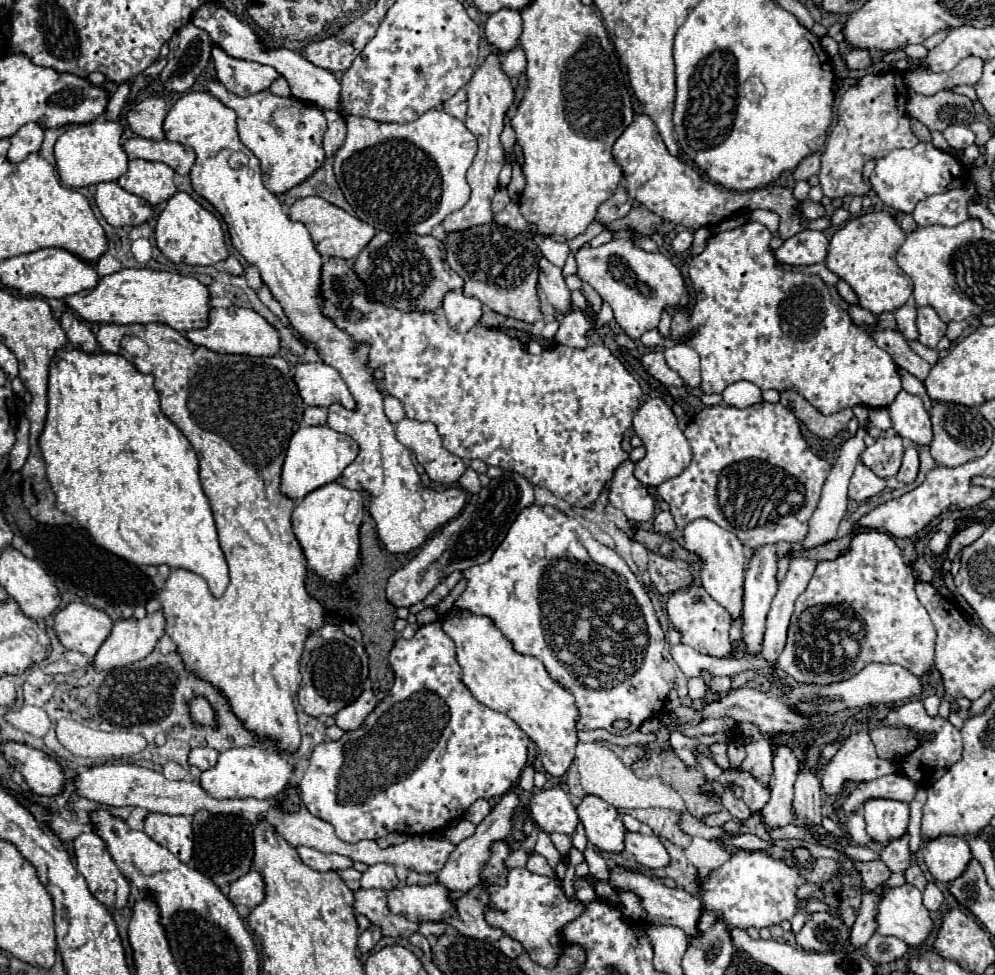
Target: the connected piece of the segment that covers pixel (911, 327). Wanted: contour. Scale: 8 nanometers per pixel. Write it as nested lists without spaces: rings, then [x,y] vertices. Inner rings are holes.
[[[903,305],[901,309],[895,311],[895,321],[897,329],[911,341],[917,337],[917,327],[915,327],[915,307],[913,305]]]

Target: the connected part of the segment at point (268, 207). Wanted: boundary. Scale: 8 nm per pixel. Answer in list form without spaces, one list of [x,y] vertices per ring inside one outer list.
[[[193,91],[185,93],[169,109],[163,129],[169,141],[195,149],[197,161],[191,169],[193,189],[223,215],[233,247],[249,263],[259,267],[263,283],[269,285],[273,297],[281,303],[293,329],[305,343],[315,347],[323,361],[335,367],[349,385],[357,409],[347,411],[341,405],[331,405],[327,421],[333,431],[351,435],[359,445],[357,459],[343,471],[339,483],[347,489],[371,493],[369,515],[375,519],[377,533],[389,553],[413,551],[431,537],[431,529],[439,529],[461,513],[467,499],[465,491],[451,487],[437,493],[421,485],[419,473],[411,461],[411,451],[395,439],[395,427],[383,413],[383,395],[377,391],[373,375],[365,367],[369,347],[355,345],[345,331],[337,329],[319,313],[319,267],[323,265],[323,259],[305,225],[291,221],[283,213],[281,201],[265,189],[259,159],[239,141],[235,119],[235,111],[225,107],[219,99],[211,97],[207,91]]]

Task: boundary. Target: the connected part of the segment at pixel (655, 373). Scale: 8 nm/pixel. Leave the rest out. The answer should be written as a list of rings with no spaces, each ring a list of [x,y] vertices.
[[[649,351],[649,353],[645,353],[643,359],[641,359],[641,365],[651,377],[661,381],[663,385],[677,385],[677,387],[683,385],[683,379],[675,371],[671,371],[667,367],[667,363],[663,359],[663,351]]]

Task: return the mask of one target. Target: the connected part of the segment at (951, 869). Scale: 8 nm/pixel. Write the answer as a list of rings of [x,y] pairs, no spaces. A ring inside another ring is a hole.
[[[939,837],[927,841],[921,851],[929,873],[941,883],[951,883],[961,877],[973,859],[969,843],[963,837]]]

